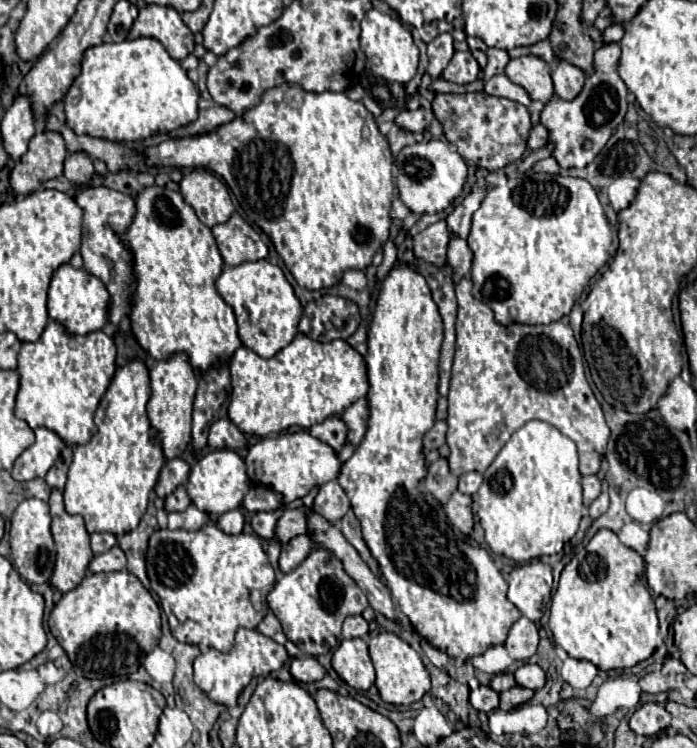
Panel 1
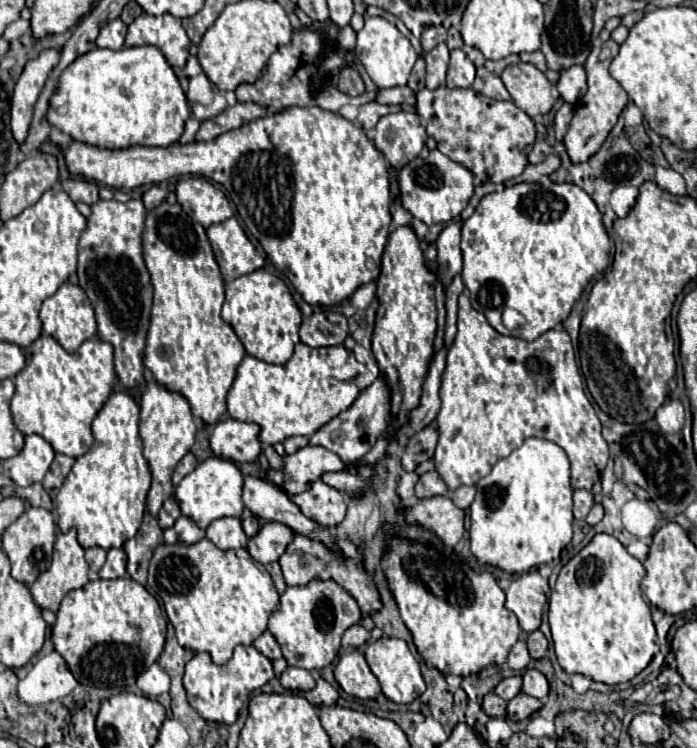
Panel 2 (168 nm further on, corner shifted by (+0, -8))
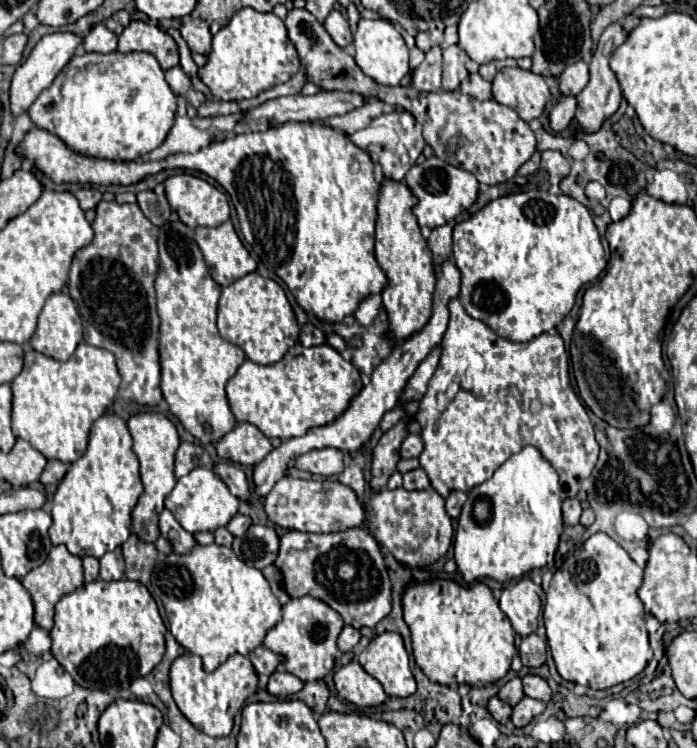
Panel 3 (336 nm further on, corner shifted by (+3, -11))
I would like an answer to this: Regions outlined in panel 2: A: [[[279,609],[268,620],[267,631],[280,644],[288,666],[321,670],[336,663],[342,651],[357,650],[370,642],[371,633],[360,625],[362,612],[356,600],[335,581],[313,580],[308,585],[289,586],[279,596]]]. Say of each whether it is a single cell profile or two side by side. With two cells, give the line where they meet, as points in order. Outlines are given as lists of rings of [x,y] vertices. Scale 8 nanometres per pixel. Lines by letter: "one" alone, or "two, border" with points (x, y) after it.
A: two, border (358, 624), (352, 624), (342, 634), (340, 640), (342, 650)

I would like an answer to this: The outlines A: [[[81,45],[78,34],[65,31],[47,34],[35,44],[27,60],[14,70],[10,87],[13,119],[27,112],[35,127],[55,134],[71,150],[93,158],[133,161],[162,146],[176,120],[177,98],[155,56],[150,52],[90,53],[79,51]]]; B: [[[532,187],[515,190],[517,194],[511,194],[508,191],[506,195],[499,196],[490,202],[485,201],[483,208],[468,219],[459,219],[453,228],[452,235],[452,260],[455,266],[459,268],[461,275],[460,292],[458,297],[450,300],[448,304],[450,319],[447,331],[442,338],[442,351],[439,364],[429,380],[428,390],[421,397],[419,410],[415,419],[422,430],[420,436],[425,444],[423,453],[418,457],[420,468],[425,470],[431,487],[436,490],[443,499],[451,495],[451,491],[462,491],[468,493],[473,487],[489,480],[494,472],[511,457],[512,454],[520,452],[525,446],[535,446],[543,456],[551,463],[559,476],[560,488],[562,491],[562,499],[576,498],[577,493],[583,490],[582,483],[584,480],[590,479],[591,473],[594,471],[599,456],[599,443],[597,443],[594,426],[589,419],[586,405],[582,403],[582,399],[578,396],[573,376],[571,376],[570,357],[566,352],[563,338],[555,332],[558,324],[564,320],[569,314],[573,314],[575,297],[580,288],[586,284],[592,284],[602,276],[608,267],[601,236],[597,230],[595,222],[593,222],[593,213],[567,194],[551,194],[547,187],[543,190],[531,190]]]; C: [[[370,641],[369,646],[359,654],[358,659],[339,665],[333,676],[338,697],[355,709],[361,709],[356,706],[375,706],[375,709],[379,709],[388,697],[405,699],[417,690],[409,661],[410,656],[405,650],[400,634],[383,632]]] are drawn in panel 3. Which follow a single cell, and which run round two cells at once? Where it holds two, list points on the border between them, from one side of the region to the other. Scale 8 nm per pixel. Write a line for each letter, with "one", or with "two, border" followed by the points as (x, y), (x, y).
A: two, border (79, 51), (35, 98), (27, 111)
B: two, border (458, 297), (470, 315), (480, 319), (500, 337), (529, 341), (543, 332), (554, 332)
C: two, border (358, 659), (358, 663), (380, 684), (388, 696)

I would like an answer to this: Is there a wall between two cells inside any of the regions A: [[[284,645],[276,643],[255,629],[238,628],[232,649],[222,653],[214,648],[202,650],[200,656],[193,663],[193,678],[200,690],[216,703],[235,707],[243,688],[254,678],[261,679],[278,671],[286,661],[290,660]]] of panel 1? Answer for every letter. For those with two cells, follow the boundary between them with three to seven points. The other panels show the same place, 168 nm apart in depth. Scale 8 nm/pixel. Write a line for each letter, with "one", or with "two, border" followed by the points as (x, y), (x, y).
A: one

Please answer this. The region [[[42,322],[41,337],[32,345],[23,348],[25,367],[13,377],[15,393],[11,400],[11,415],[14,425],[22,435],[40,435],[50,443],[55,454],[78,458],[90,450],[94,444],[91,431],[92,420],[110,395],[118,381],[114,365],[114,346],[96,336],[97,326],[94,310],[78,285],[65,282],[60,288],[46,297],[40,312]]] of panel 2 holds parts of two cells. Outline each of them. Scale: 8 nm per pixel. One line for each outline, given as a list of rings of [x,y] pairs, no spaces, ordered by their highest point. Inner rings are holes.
[[[70,282],[60,285],[54,295],[44,299],[39,316],[42,322],[41,335],[52,337],[68,353],[75,353],[82,342],[96,336],[96,318],[92,305],[86,298],[84,290],[78,285],[71,285]]]
[[[41,335],[32,345],[23,348],[25,367],[13,377],[15,393],[11,400],[11,415],[14,425],[22,435],[40,435],[50,443],[55,454],[78,458],[90,450],[94,444],[91,431],[92,420],[110,395],[118,381],[114,365],[114,346],[98,336],[86,339],[75,353],[68,353],[52,337]]]

